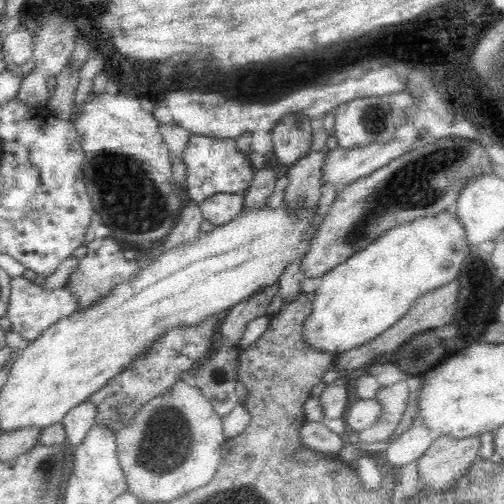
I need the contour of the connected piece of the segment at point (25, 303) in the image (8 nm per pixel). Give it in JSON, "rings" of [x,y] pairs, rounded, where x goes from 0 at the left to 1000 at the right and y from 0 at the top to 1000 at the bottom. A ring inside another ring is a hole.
{"rings":[[[46,548],[22,552],[10,625],[20,635],[26,653],[60,681],[71,675],[87,655],[153,617],[153,587],[137,579],[133,565],[93,577],[87,575],[85,565],[71,565]]]}

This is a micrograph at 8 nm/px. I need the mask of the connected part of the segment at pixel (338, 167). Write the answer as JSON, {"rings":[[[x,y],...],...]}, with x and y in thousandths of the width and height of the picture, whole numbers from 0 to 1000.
{"rings":[[[823,244],[798,248],[784,262],[784,270],[766,284],[740,284],[718,294],[663,294],[649,302],[643,325],[637,329],[637,357],[649,371],[667,369],[675,375],[706,361],[710,353],[726,351],[752,333],[766,329],[778,315],[806,306],[831,276],[833,250]]]}

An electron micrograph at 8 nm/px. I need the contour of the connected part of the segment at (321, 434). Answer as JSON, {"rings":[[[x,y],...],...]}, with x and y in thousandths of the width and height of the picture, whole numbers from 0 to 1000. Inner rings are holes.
{"rings":[[[607,835],[593,859],[607,887],[641,899],[671,901],[688,875],[685,861],[659,857],[641,835]]]}

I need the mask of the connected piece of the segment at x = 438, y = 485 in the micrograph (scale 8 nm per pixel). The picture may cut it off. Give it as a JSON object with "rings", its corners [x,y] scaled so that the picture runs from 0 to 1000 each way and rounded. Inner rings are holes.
{"rings":[[[869,865],[827,913],[829,960],[847,972],[893,968],[950,909],[948,893],[950,865]]]}

